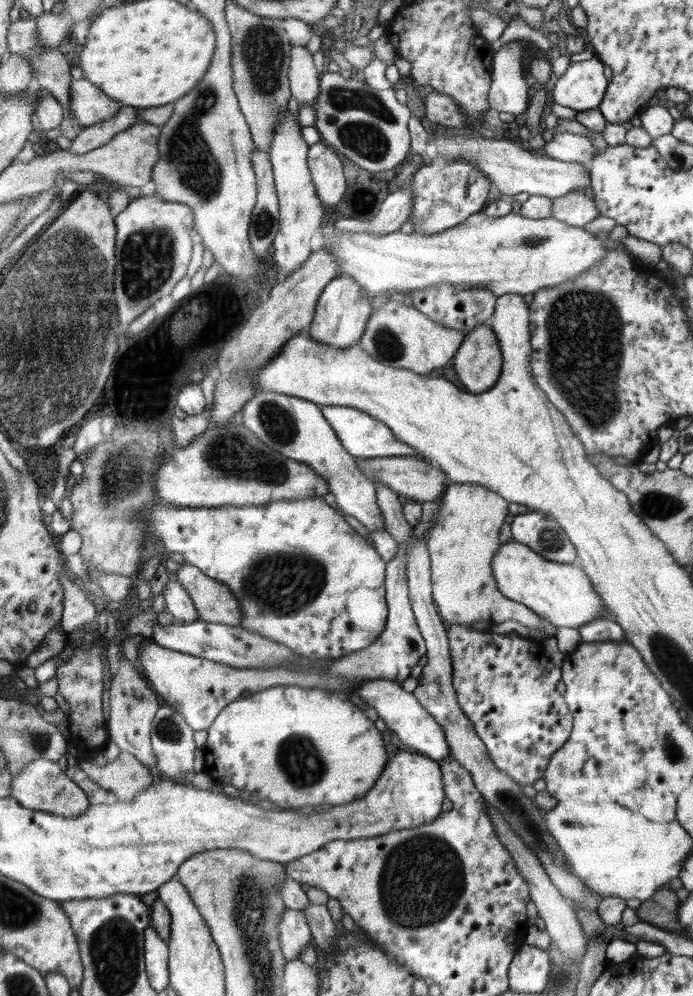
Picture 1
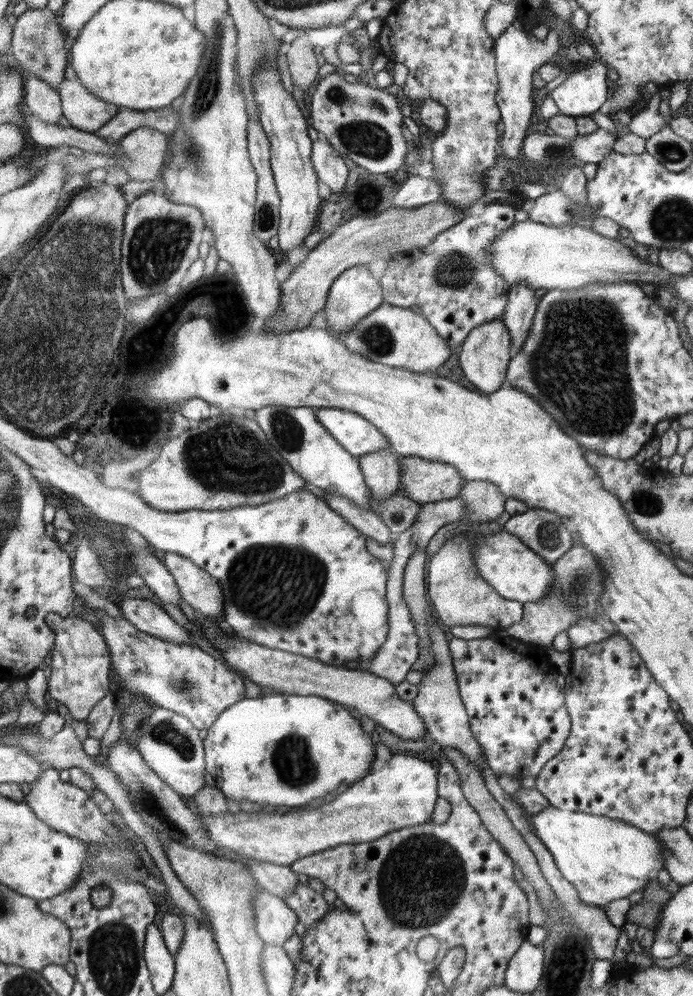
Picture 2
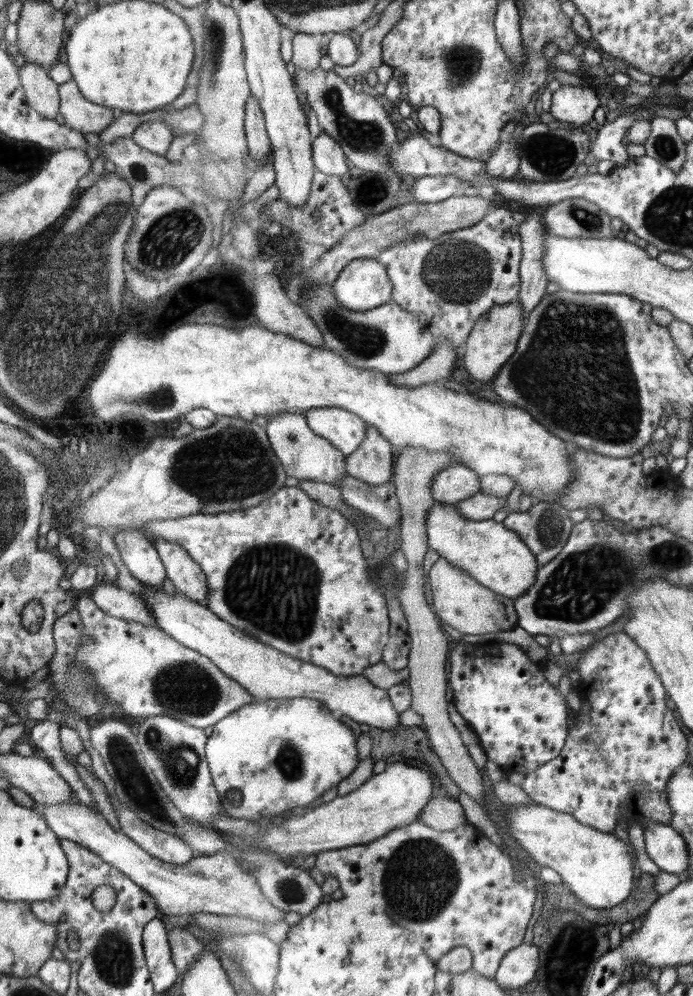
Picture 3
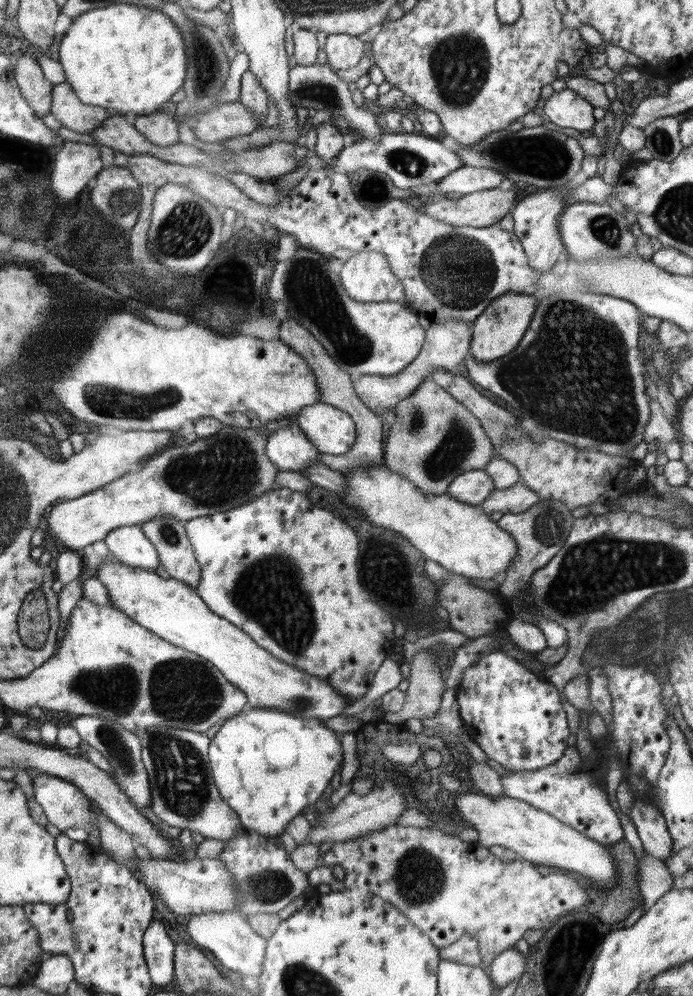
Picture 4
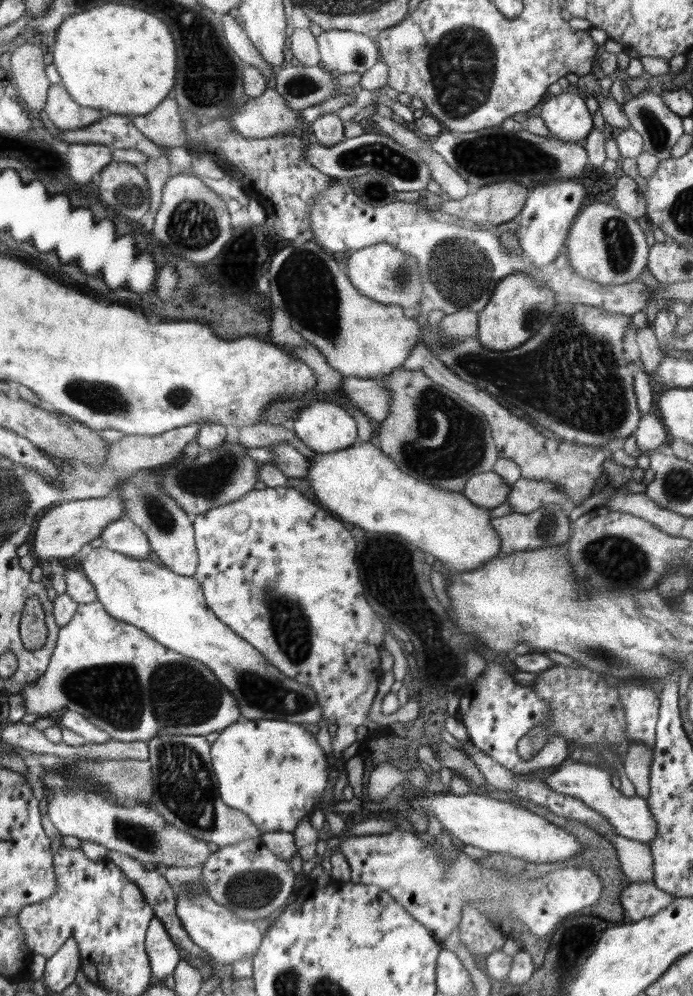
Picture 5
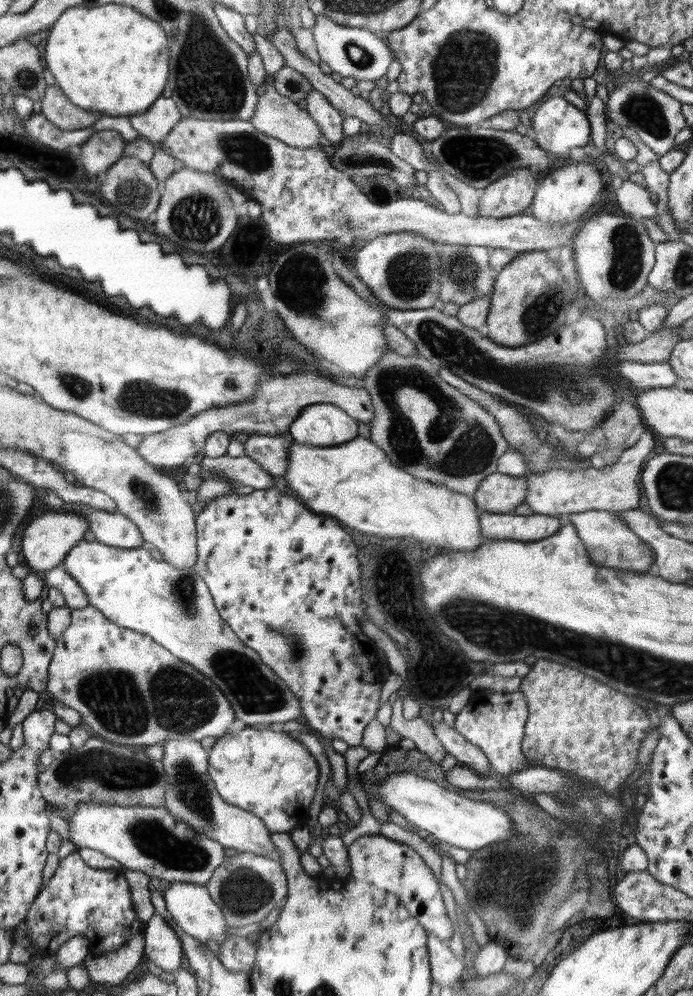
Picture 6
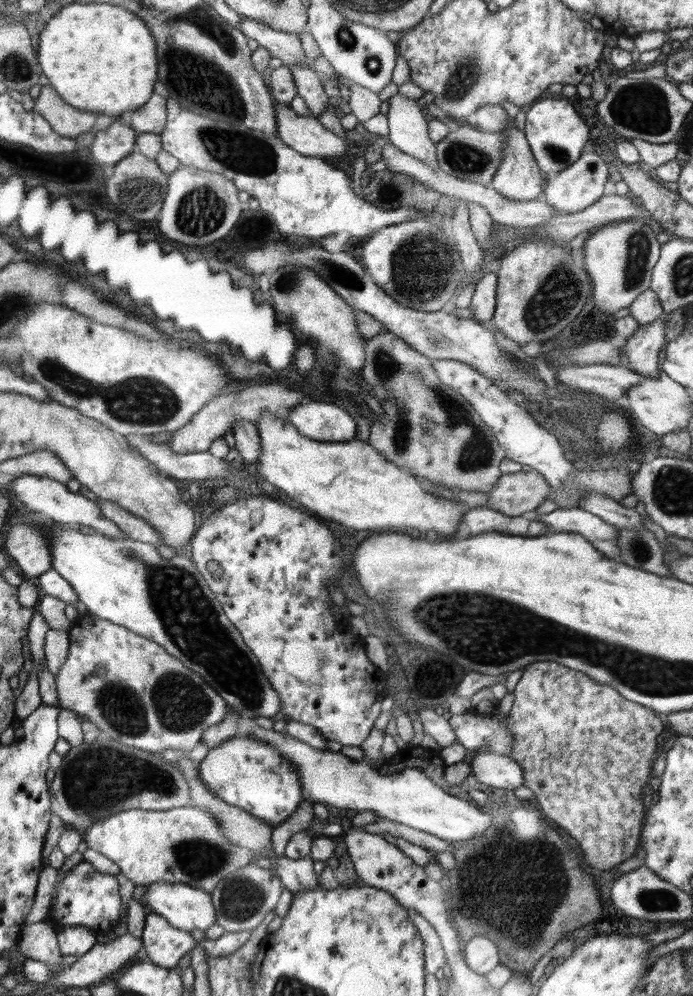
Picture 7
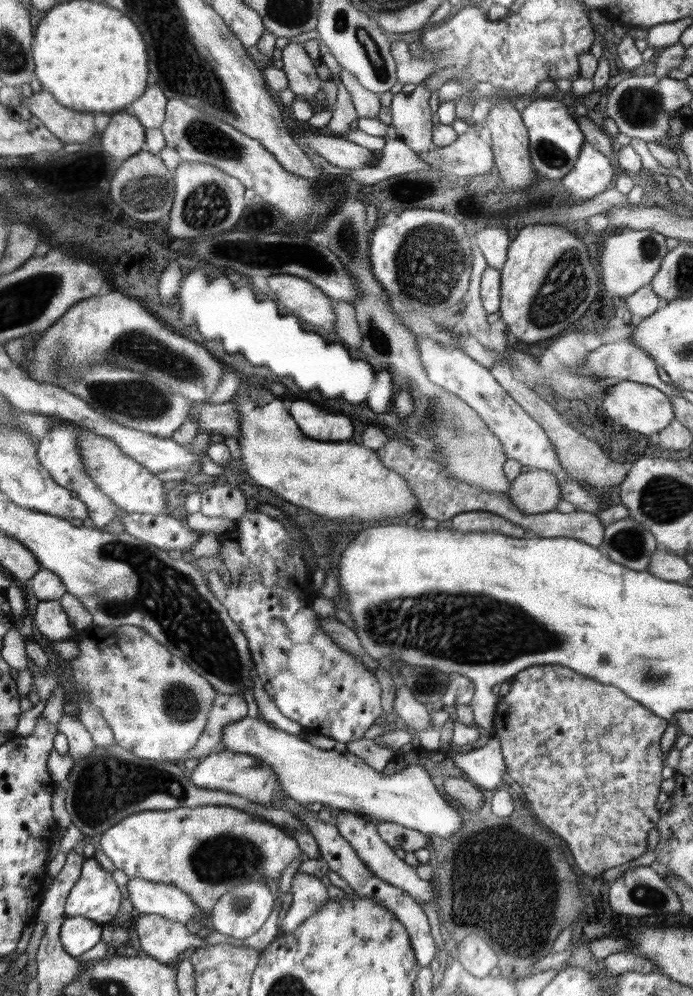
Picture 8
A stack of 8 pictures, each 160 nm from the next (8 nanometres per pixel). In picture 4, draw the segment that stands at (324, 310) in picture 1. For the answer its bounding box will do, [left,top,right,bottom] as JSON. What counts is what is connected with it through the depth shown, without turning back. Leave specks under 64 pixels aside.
[339,251,405,302]

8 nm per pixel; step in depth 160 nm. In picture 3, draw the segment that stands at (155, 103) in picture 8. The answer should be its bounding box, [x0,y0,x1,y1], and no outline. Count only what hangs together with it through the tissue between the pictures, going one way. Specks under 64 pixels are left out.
[132,121,174,156]

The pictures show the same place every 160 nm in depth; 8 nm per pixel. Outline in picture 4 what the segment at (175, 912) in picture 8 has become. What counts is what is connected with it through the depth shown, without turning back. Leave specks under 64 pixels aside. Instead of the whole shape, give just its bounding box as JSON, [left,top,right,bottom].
[186,911,267,978]

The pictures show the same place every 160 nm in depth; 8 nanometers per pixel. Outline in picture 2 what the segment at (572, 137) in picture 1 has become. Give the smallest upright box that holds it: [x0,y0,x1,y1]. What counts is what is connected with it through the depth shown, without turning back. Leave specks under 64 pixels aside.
[570,127,615,165]

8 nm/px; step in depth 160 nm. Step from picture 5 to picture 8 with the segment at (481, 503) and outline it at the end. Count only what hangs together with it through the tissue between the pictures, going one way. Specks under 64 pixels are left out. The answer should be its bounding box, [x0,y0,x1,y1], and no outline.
[506,468,560,514]

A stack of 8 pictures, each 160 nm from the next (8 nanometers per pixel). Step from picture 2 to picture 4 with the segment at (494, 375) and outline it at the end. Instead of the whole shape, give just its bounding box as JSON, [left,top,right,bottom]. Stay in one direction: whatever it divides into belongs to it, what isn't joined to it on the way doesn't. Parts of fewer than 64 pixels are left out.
[470,292,538,362]

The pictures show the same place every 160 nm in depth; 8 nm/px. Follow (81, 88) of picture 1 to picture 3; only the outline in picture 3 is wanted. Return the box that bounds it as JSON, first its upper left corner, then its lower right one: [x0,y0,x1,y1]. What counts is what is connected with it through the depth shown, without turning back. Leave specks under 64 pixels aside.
[58,80,115,134]

